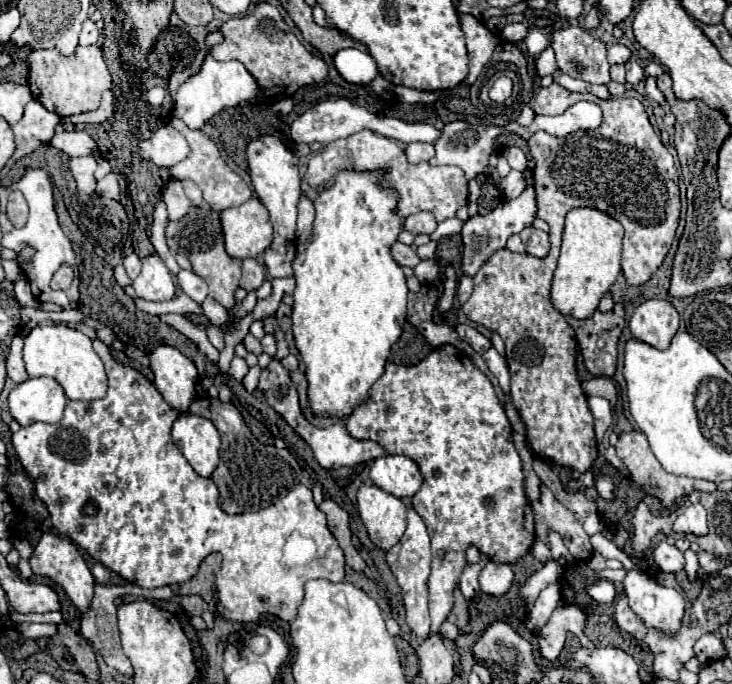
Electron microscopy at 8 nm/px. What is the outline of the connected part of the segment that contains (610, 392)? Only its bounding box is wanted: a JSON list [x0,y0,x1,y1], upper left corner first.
[582,378,617,403]

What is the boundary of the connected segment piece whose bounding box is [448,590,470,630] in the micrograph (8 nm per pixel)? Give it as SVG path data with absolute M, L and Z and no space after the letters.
M460 590L454 592L454 608L452 608L448 620L452 620L452 624L456 624L460 630L462 630L462 628L468 624L468 620L470 620L470 616L468 616L468 604L466 604L466 600L464 600L464 596L462 596Z

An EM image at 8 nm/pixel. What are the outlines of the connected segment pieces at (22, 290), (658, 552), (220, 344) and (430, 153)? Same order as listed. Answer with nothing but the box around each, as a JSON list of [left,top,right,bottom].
[[14,280,38,308],[654,542,684,574],[206,326,224,350],[404,142,434,164]]

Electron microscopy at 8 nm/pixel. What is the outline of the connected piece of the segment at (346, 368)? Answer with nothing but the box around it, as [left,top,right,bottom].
[292,170,408,418]

